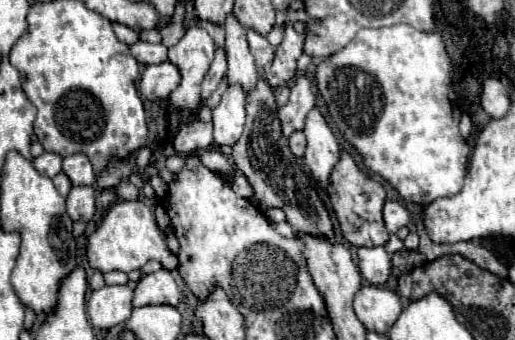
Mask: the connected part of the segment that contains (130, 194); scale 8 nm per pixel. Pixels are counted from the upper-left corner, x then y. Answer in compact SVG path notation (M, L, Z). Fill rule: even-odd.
M123 182L117 188L117 196L119 200L139 200L139 190L131 182Z

